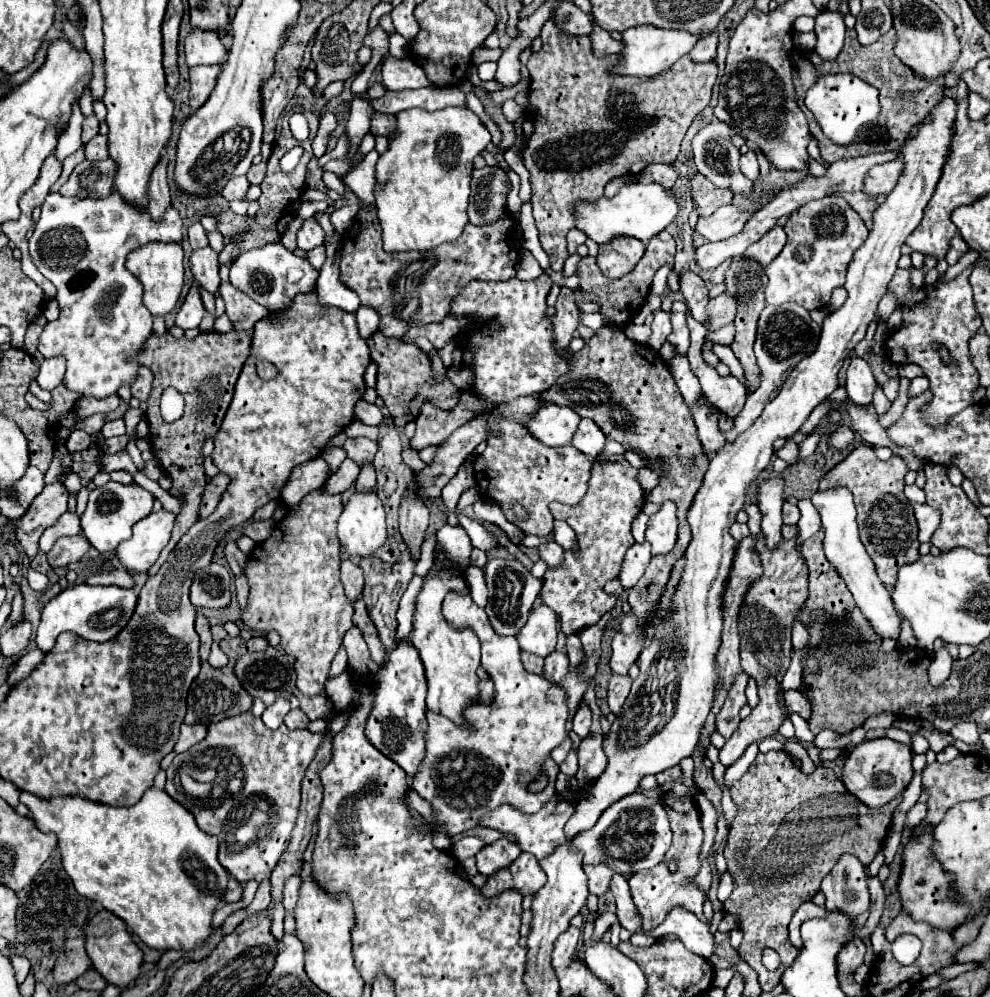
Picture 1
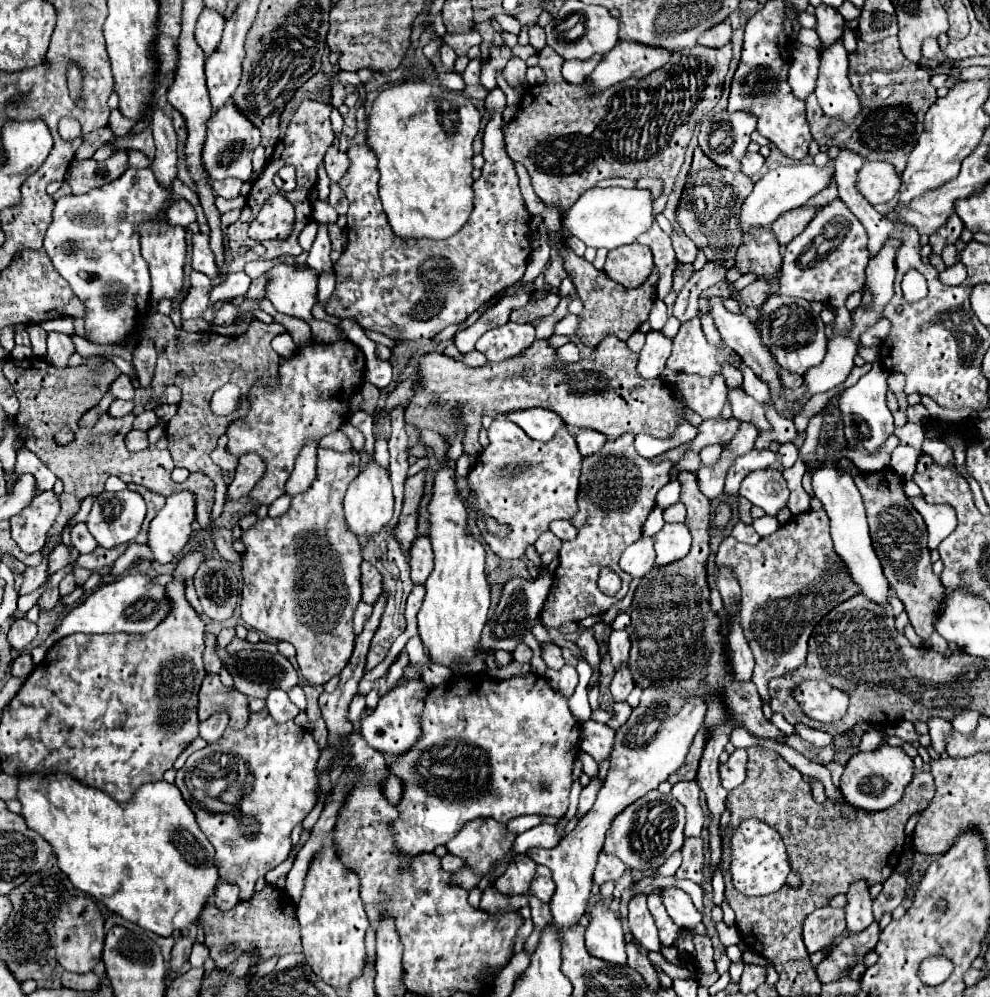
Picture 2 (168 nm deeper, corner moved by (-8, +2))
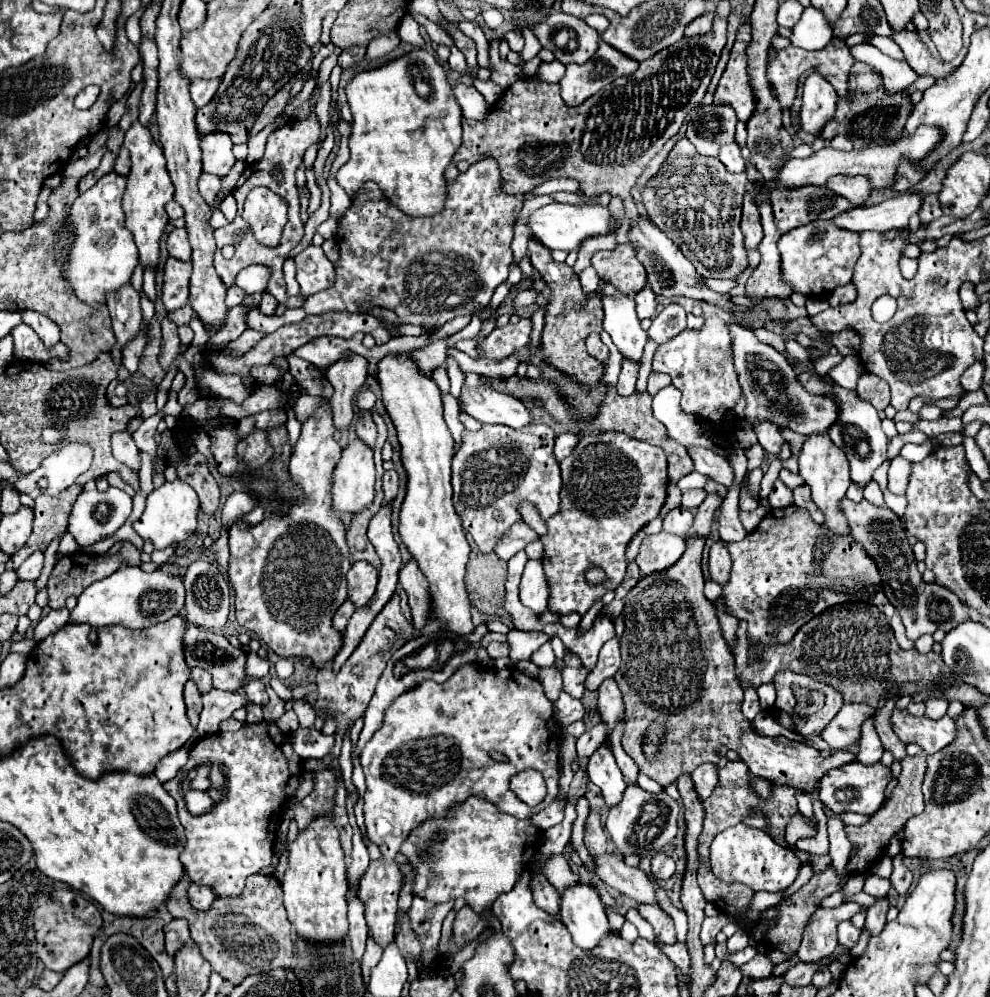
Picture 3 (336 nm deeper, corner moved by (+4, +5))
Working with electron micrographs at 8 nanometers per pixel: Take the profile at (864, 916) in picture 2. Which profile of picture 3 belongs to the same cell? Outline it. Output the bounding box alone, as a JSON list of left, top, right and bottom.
[839,921,861,949]

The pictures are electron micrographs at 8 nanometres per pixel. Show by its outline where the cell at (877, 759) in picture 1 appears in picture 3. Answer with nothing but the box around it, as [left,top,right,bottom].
[819,761,891,815]

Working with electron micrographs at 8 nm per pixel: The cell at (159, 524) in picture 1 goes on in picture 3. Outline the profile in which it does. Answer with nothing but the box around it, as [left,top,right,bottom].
[133,479,199,549]

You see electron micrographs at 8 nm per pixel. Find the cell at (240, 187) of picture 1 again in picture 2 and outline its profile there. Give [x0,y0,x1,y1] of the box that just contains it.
[211,178,243,198]

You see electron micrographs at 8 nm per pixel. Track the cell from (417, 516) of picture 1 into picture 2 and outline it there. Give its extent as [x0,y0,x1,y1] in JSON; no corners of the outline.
[409,534,433,584]

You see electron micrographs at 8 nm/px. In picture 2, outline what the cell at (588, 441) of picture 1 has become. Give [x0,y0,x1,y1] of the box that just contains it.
[575,428,607,456]

